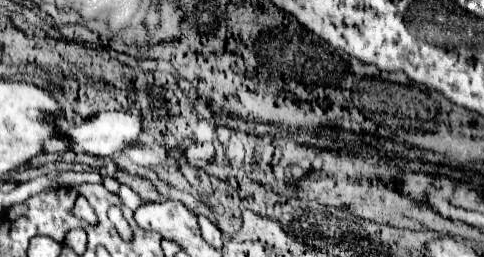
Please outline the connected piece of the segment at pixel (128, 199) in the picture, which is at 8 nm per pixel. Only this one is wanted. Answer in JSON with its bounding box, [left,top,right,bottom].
[117,186,141,210]

